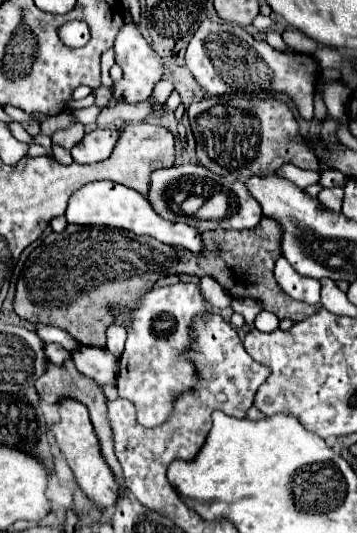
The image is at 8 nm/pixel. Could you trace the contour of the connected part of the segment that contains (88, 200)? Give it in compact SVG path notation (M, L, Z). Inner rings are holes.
M93 181L83 185L79 191L71 195L67 213L65 213L69 223L75 225L107 225L115 229L127 229L137 235L151 235L153 239L173 245L173 247L183 247L191 253L201 253L203 251L203 237L197 229L189 227L187 223L177 223L177 221L167 221L159 217L153 207L149 205L143 195L135 193L133 189L127 189L125 185L111 183L111 181Z

